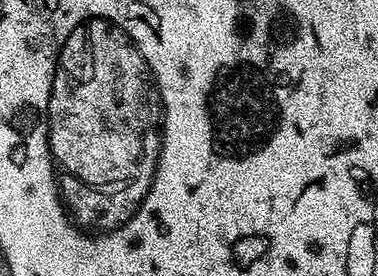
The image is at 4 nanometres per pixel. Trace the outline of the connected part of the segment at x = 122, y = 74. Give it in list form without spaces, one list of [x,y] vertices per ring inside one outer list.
[[[90,16],[62,44],[48,105],[48,147],[58,175],[60,201],[77,226],[92,232],[114,230],[140,207],[160,159],[161,92],[160,74],[152,70],[148,54],[132,38],[132,30],[120,26],[116,18]]]

